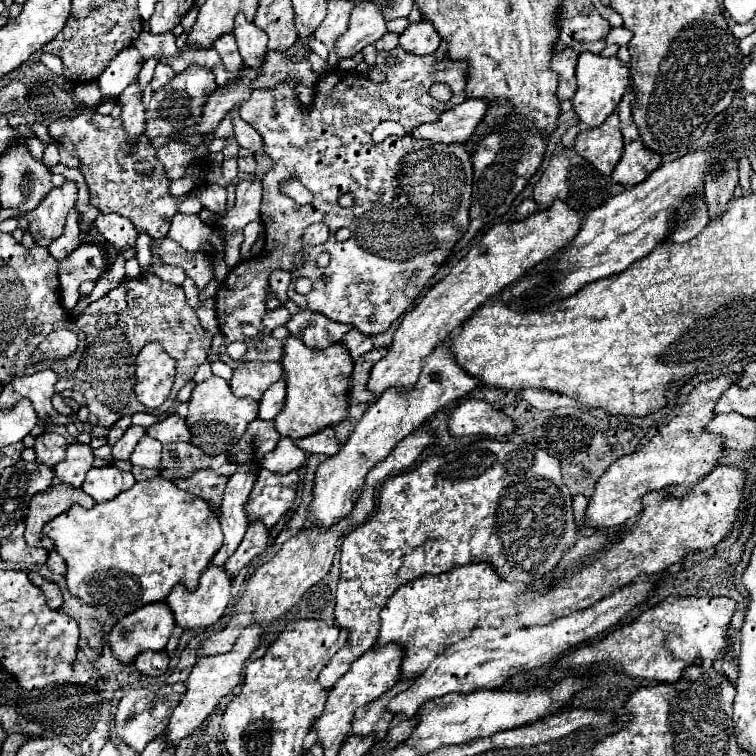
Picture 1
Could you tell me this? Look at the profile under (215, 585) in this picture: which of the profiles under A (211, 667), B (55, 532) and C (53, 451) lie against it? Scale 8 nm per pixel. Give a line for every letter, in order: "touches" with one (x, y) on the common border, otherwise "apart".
A: apart
B: touches (185, 586)
C: apart

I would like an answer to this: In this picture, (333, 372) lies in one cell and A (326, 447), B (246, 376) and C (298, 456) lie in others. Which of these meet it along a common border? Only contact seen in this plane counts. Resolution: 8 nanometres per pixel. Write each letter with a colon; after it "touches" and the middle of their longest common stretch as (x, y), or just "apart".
A: touches (313, 433)
B: touches (282, 368)
C: touches (288, 437)

